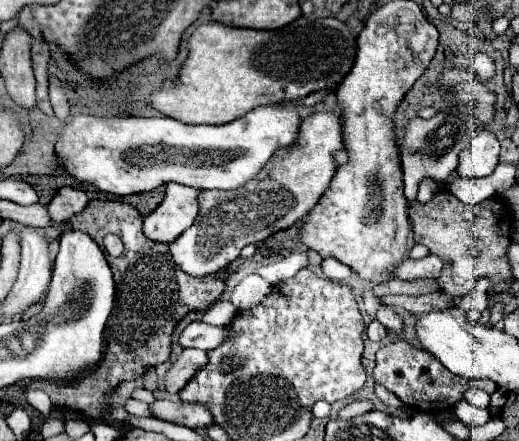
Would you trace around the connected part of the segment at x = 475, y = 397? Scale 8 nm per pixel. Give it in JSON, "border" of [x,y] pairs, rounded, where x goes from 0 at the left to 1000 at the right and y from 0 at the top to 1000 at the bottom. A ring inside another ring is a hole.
{"border":[[[900,882],[900,887],[896,887],[896,905],[900,905],[908,918],[923,923],[923,927],[938,927],[938,923],[942,923],[942,896],[938,896],[931,882]]]}

